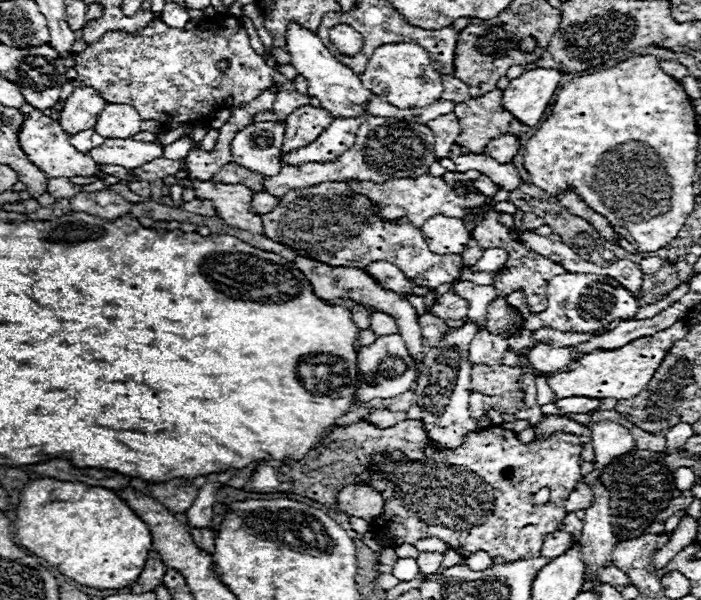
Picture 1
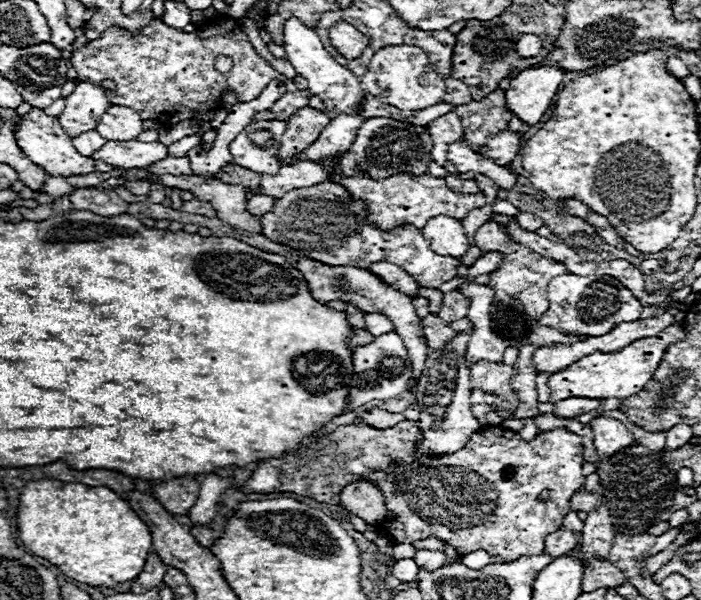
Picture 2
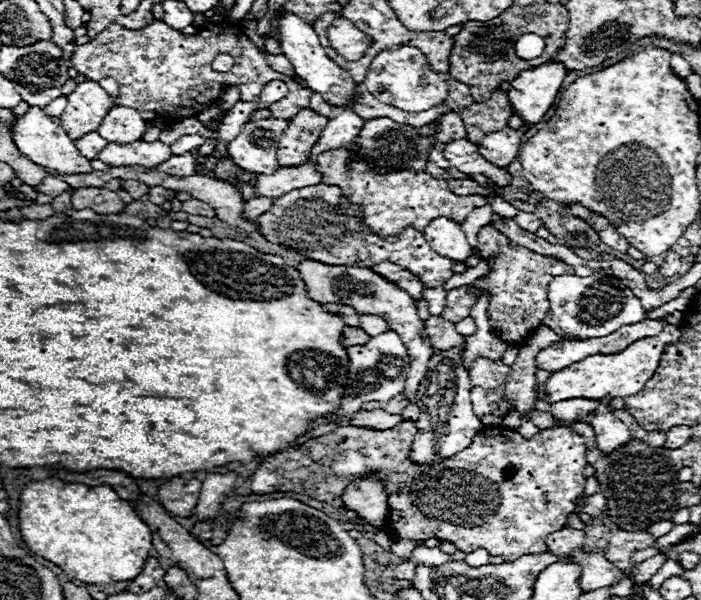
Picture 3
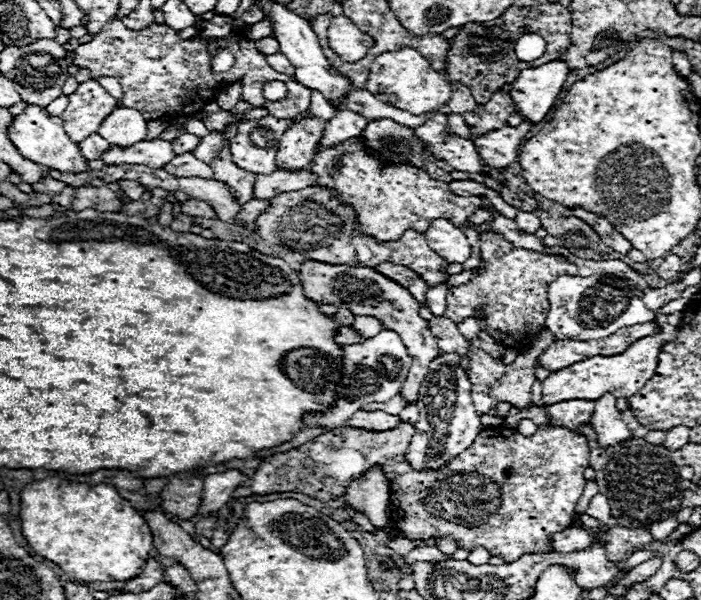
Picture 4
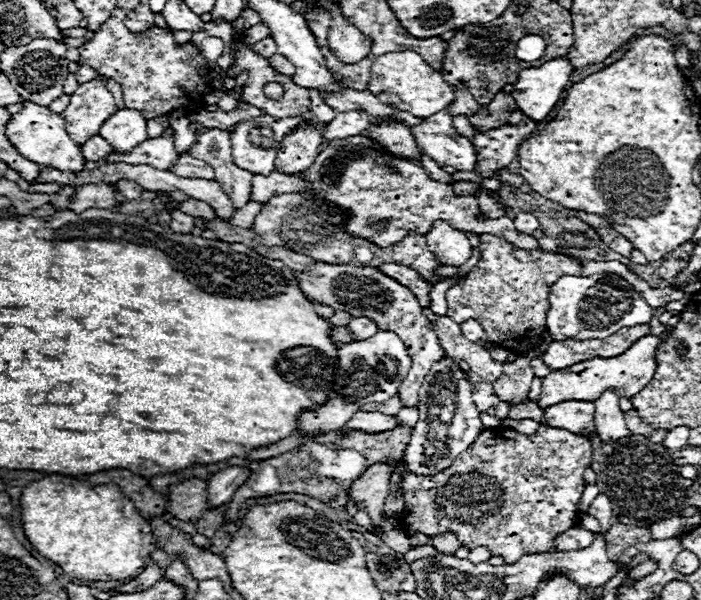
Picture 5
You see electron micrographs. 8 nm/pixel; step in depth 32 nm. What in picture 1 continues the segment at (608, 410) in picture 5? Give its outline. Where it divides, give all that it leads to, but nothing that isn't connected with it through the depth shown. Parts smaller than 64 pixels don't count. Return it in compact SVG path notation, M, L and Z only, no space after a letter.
M602 420L592 424L592 446L596 452L595 470L584 477L590 488L596 483L604 464L612 462L620 454L626 454L628 450L634 448L634 438L622 424L612 420Z

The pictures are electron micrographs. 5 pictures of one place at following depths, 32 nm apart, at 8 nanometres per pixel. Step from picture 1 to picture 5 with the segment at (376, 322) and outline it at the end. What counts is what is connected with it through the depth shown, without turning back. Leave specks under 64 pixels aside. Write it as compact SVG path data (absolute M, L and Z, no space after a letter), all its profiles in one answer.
M352 318L346 324L346 330L354 336L354 340L362 340L362 338L370 338L370 334L376 334L378 328L368 320L368 318Z

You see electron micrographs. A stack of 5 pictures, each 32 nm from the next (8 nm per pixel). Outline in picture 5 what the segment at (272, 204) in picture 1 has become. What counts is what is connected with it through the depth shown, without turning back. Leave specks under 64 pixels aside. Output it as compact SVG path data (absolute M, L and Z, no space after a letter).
M248 202L244 208L236 210L236 214L228 220L230 224L234 226L246 226L246 228L252 228L252 222L256 218L256 214L262 210L262 204L260 202Z

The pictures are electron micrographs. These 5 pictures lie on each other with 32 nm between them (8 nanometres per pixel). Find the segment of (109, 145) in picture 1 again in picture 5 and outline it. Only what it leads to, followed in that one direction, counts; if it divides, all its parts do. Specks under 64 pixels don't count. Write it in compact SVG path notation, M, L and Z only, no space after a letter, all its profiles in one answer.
M150 138L136 146L130 154L112 152L106 162L146 162L146 166L158 166L158 170L168 170L180 154L174 148L174 138Z

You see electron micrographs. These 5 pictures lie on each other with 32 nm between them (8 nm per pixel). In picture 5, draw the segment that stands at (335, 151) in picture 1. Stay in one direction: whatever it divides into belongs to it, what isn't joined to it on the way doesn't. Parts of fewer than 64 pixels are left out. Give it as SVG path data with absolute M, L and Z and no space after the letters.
M364 110L340 112L332 122L328 122L326 132L324 132L324 142L328 144L332 140L360 136L362 132L366 132L368 124L370 124L370 116Z

